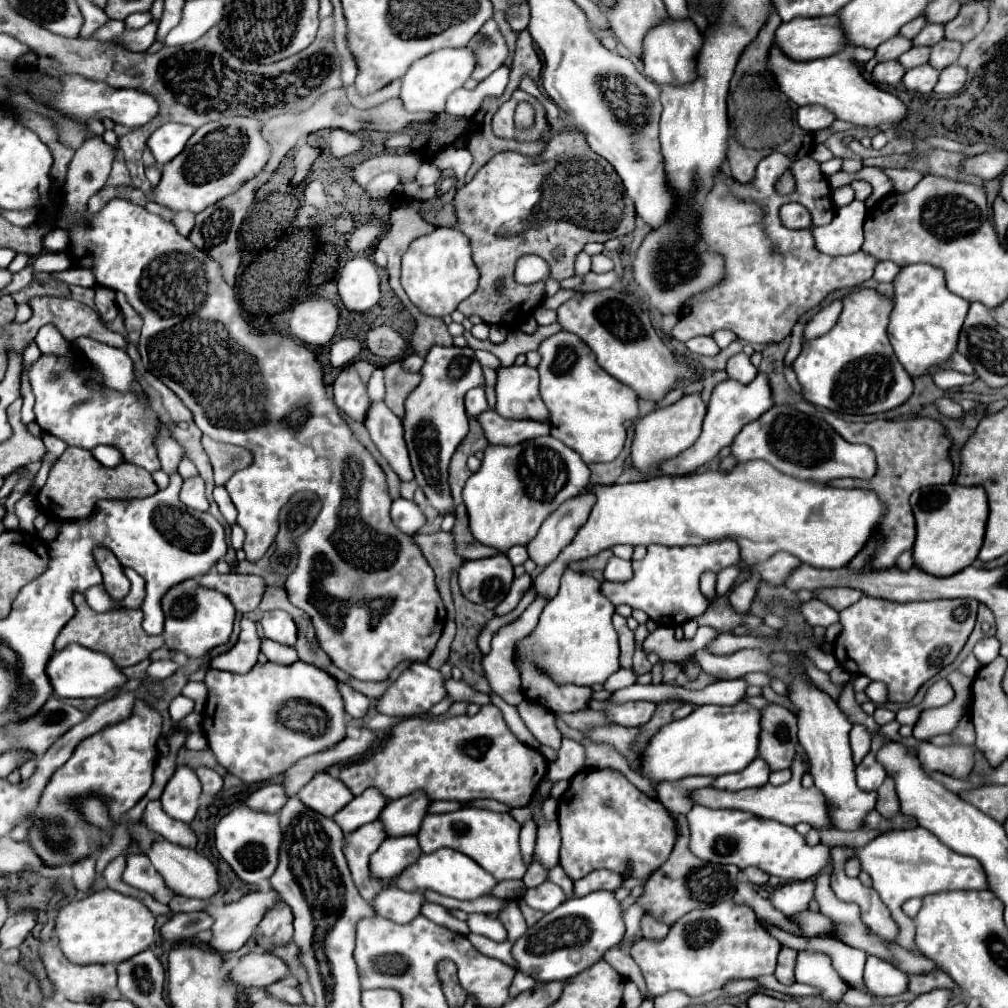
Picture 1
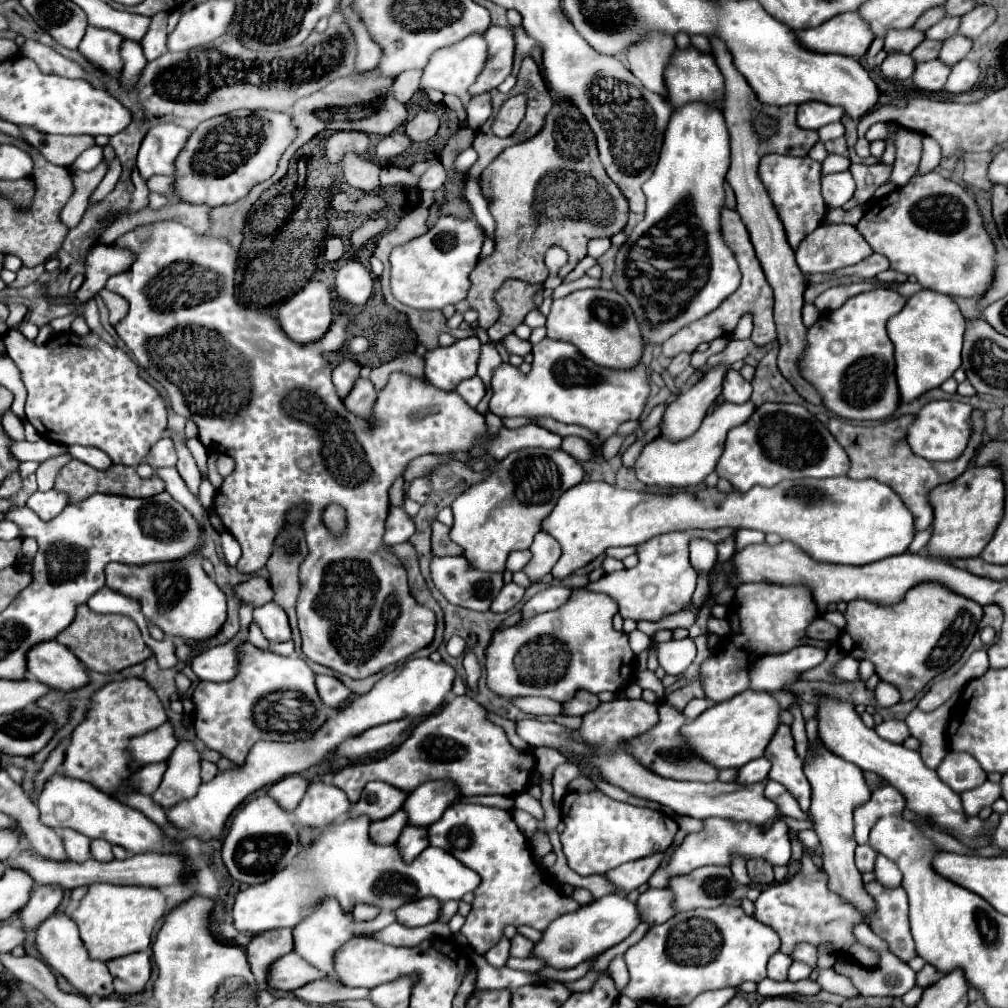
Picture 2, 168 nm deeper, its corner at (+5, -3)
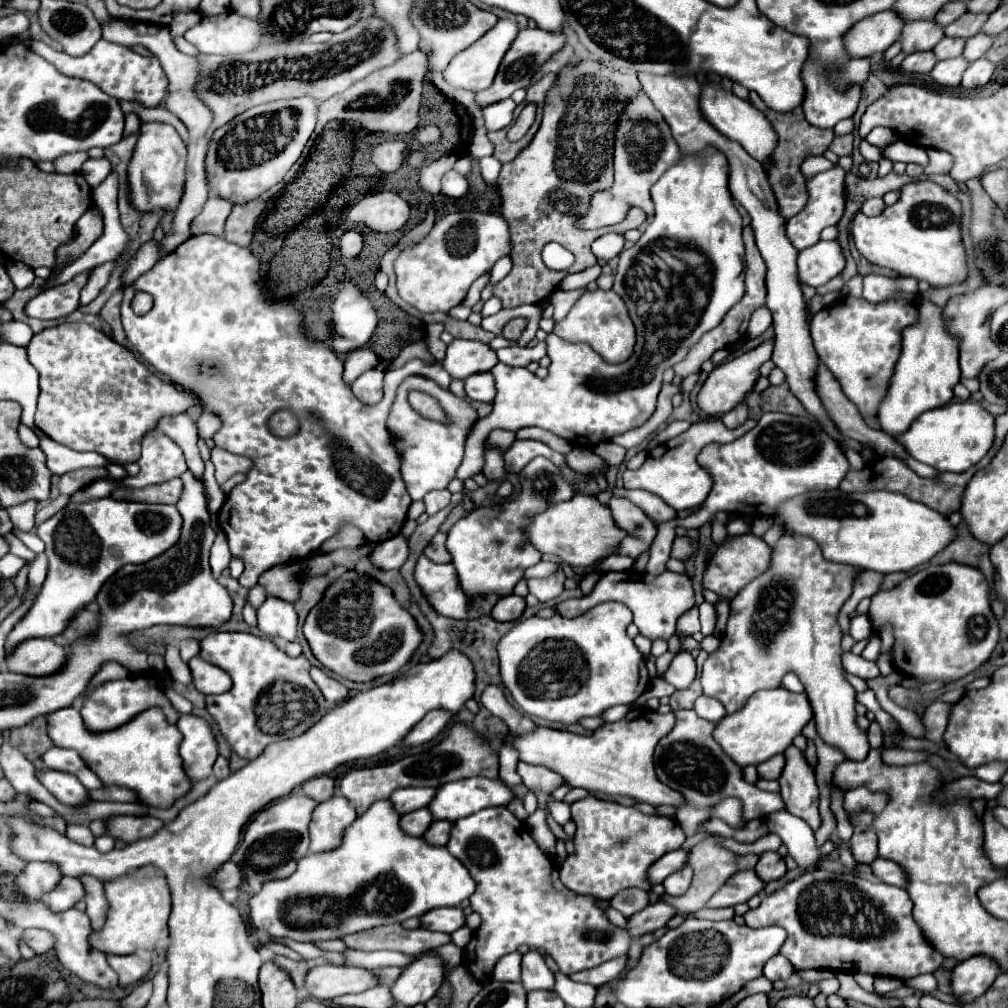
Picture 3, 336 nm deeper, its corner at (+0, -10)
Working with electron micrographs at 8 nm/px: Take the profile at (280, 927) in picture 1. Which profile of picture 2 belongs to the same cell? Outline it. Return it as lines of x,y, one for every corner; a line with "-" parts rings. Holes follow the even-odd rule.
288,928
270,930
252,938
252,942
246,946
246,954
258,982
266,984
270,974
270,964
274,964
274,960
282,958
284,954
292,952
292,948
294,948
292,932

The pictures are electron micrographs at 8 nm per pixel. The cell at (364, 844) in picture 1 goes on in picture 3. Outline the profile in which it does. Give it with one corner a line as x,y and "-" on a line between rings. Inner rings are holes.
427,807
425,809
417,809
417,811
411,811
411,813
407,813
407,815
403,815
401,817
401,821
399,821
399,825
401,825
401,829
407,833
407,835
411,835
411,837
421,837
423,833
425,833
425,829
431,825
431,813
427,811

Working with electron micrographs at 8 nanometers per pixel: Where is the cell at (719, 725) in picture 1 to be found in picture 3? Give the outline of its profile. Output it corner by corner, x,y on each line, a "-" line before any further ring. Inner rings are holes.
783,687
769,689
769,691
757,691
751,695
751,699
741,707
739,711
725,715
713,731
713,739
723,747
723,751
739,765
759,765
767,761
773,755
783,753
793,737
801,733
803,725
813,717
811,705
807,701
807,695
803,693
789,693

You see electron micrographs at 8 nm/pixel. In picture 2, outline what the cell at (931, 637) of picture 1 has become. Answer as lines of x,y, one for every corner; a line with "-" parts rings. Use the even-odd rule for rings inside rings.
916,584
898,604
852,600
844,612
848,624
840,634
840,648
856,660
872,660
880,680
896,684
902,700
912,700
934,676
960,660
972,636
980,630
984,610
978,602
958,596
944,584

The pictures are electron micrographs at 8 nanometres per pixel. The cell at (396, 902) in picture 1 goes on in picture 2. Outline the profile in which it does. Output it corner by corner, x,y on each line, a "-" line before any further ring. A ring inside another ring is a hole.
422,898
398,908
396,916
398,916
398,922
404,926
426,926
438,920
440,906
442,904
436,898

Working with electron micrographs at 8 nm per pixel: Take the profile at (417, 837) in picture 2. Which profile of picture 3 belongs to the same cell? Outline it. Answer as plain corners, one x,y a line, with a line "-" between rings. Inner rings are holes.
433,821
431,827
423,833
423,839
427,843
431,843
433,847
443,847
449,839
449,831
451,831
451,823
443,823
443,821

